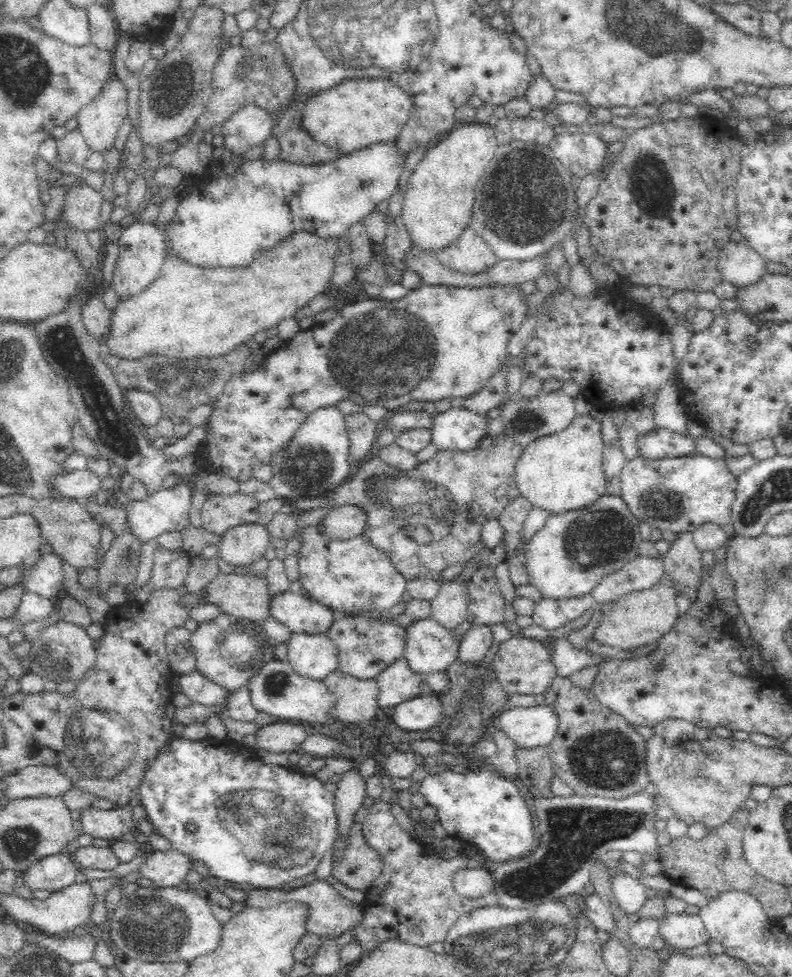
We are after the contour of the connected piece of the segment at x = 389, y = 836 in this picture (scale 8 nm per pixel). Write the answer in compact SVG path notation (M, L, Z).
M376 798L374 804L367 807L366 816L360 822L366 843L376 849L384 861L380 876L365 891L364 916L360 924L351 929L353 938L364 952L374 950L380 942L390 939L426 946L442 943L458 918L470 910L499 904L494 890L477 899L458 895L452 885L452 874L473 865L471 858L463 853L450 860L440 858L430 846L414 840L402 830L390 808L389 803Z

